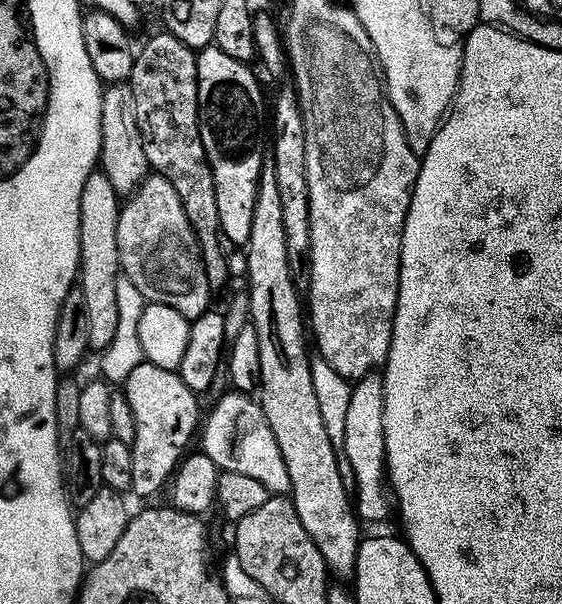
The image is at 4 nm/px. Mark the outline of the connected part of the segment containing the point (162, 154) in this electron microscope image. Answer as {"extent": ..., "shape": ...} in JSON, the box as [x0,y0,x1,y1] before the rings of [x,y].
{"extent":[128,31,228,291],"shape":[[[159,31],[155,37],[150,37],[143,43],[142,50],[137,50],[128,84],[132,91],[132,99],[136,99],[136,123],[140,127],[144,143],[146,164],[157,176],[168,179],[168,183],[176,187],[176,195],[180,195],[180,203],[184,205],[185,215],[192,224],[197,245],[200,247],[205,277],[211,290],[218,291],[228,277],[228,261],[222,249],[219,209],[216,207],[216,183],[198,126],[198,53],[190,49],[188,43],[180,43],[176,35]]]}

